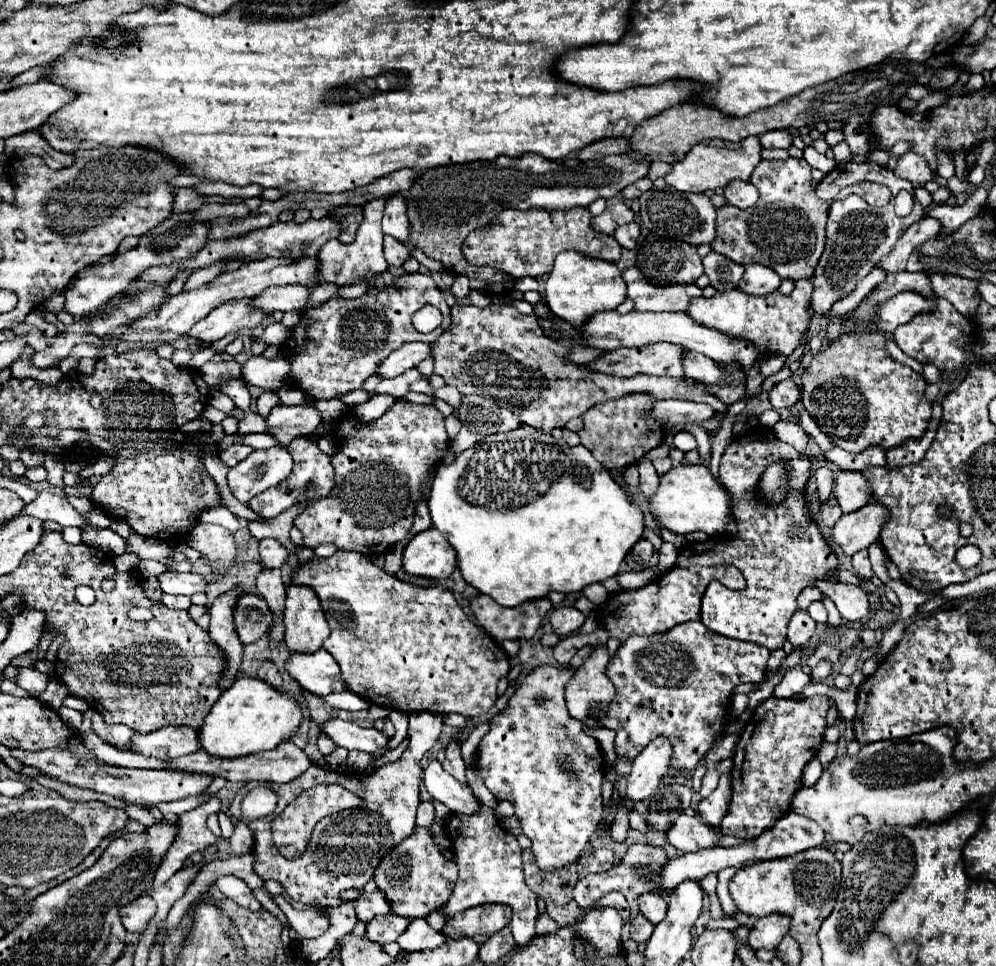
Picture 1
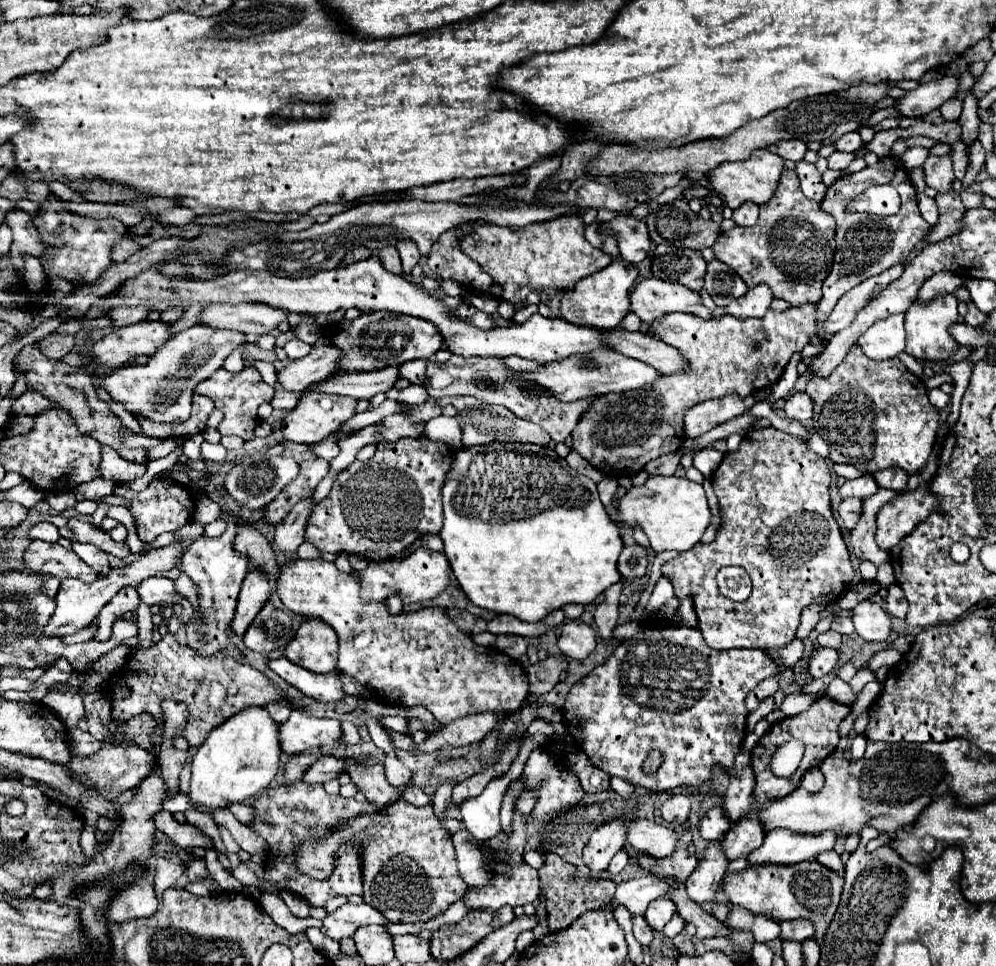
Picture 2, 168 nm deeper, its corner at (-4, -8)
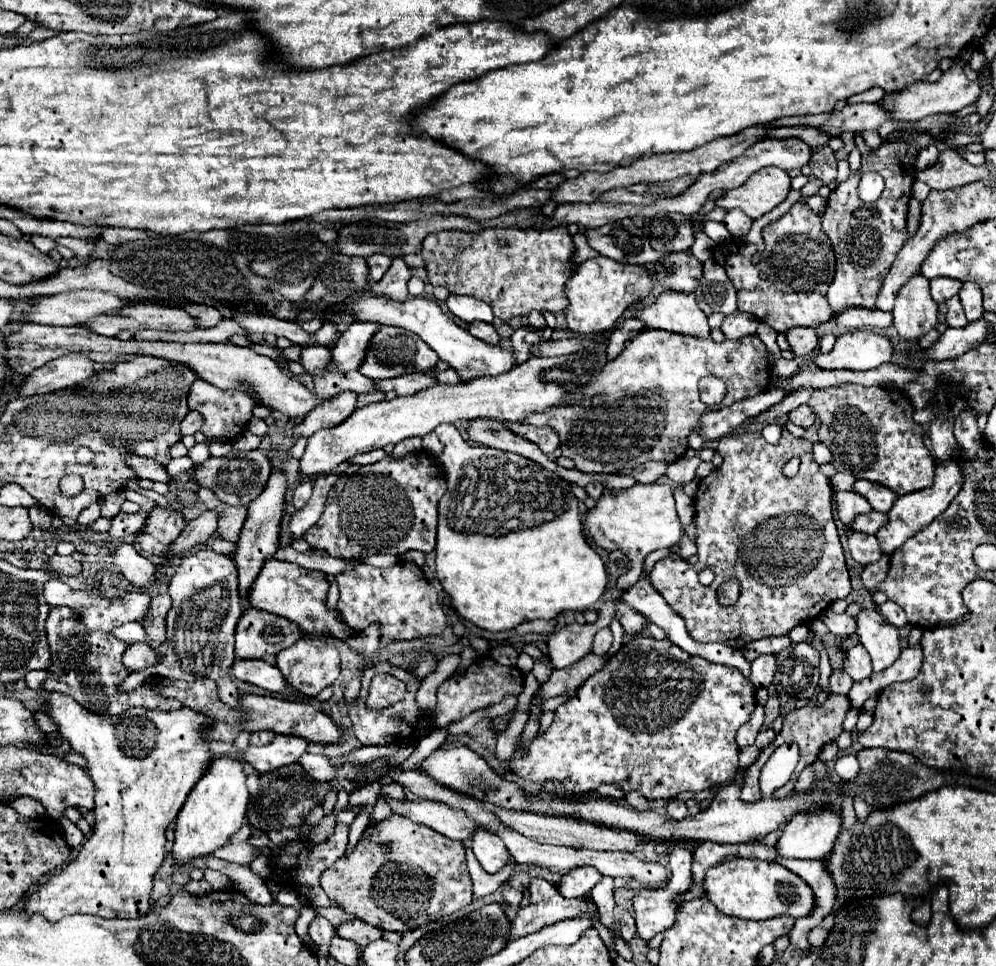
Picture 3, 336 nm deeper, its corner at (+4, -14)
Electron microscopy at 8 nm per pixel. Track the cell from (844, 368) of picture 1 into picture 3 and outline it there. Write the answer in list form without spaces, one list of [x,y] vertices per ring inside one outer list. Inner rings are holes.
[[[841,384],[815,390],[809,406],[819,420],[819,440],[833,452],[831,464],[841,472],[849,470],[857,478],[883,484],[897,496],[933,484],[935,460],[923,444],[921,424],[911,418],[913,406],[903,390]]]

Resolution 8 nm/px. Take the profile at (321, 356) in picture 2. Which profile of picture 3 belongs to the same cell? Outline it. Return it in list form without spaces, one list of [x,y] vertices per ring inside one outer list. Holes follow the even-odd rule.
[[[353,322],[337,340],[337,346],[333,348],[333,362],[327,366],[327,370],[357,370],[365,354],[371,346],[371,338],[377,334],[381,324],[377,322]]]

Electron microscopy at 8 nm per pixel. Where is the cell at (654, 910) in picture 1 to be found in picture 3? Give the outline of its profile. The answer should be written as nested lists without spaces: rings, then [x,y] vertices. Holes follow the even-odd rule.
[[[677,844],[675,850],[671,852],[671,862],[669,862],[671,878],[669,878],[669,882],[663,884],[663,886],[657,886],[657,888],[643,886],[635,894],[635,898],[633,898],[633,908],[635,908],[633,916],[635,916],[635,924],[637,924],[637,936],[641,940],[649,942],[655,934],[665,932],[665,930],[669,930],[675,924],[675,914],[677,914],[677,908],[679,908],[679,898],[693,888],[691,858],[693,858],[691,850],[685,844]]]

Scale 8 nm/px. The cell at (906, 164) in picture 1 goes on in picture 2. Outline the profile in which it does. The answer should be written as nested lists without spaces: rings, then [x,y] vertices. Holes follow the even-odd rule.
[[[929,156],[923,164],[923,172],[925,172],[925,184],[935,192],[951,190],[951,182],[955,180],[955,176],[949,156]]]

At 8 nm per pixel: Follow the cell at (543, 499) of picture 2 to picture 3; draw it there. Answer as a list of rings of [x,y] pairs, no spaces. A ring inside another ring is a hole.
[[[441,424],[435,434],[443,442],[441,462],[447,492],[439,502],[435,576],[449,596],[449,606],[465,620],[489,632],[513,630],[535,618],[555,618],[563,610],[587,610],[603,594],[607,572],[601,556],[583,536],[577,498],[569,484],[539,464],[487,446],[469,446],[453,424]]]

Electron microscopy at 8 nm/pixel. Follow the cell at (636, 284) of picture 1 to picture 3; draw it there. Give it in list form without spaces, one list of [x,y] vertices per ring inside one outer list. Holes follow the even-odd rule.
[[[663,292],[651,306],[639,310],[637,318],[649,328],[661,328],[697,338],[707,338],[711,334],[707,316],[697,306],[695,294]]]

